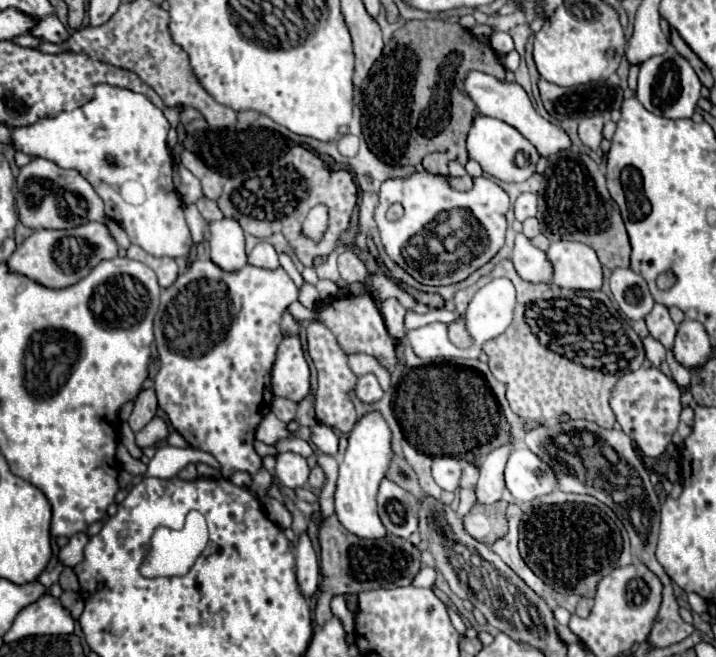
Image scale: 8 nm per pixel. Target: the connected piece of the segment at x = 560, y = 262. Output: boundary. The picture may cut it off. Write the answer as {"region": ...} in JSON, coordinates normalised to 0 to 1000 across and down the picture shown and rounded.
{"region":[[[771,368],[768,377],[763,381],[763,393],[771,402],[771,429],[782,438],[793,441],[838,441],[841,435],[841,405],[838,396],[832,393],[832,384],[813,371],[813,368]]]}

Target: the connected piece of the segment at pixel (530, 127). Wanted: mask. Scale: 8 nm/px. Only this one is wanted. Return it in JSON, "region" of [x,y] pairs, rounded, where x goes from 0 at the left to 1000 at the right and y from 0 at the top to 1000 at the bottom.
{"region":[[[656,107],[656,110],[648,116],[648,122],[645,122],[645,134],[648,134],[648,140],[659,149],[659,155],[665,158],[665,164],[668,164],[670,174],[682,174],[682,177],[687,177],[687,180],[698,180],[698,183],[709,186],[712,192],[721,192],[721,198],[726,198],[726,201],[732,204],[732,210],[737,210],[737,213],[749,222],[749,228],[751,228],[757,237],[777,234],[777,228],[791,228],[791,225],[796,225],[796,210],[793,210],[793,204],[791,204],[782,192],[777,192],[777,189],[760,183],[760,180],[746,167],[746,161],[743,161],[737,143],[735,143],[735,137],[732,137],[723,125],[707,125],[707,122],[690,119],[690,116],[684,116],[684,113],[679,113],[679,110]]]}

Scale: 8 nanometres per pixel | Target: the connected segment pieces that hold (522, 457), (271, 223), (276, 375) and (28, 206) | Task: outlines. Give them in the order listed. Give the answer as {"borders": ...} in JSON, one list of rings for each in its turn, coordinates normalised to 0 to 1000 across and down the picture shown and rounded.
{"borders":[[[[721,682],[712,691],[707,706],[707,743],[721,761],[740,764],[774,749],[777,740],[777,718],[743,685]]],[[[411,222],[399,237],[388,240],[377,253],[321,268],[313,277],[310,298],[304,301],[310,326],[316,332],[332,335],[332,341],[344,356],[352,356],[358,362],[374,362],[383,353],[394,353],[425,405],[436,405],[439,393],[444,390],[458,390],[469,377],[469,368],[478,356],[478,353],[455,353],[444,371],[422,359],[422,338],[433,323],[433,317],[453,311],[458,317],[461,344],[466,350],[480,350],[486,347],[497,307],[500,307],[500,286],[492,274],[492,265],[486,259],[469,259],[469,262],[458,259],[439,231],[422,222]]],[[[416,511],[397,514],[380,557],[380,597],[419,612],[433,591],[433,560]]],[[[47,240],[39,253],[28,256],[22,271],[22,314],[28,338],[45,350],[56,347],[106,347],[123,338],[145,338],[145,307],[131,292],[126,277],[106,259],[87,259],[70,244]]]]}

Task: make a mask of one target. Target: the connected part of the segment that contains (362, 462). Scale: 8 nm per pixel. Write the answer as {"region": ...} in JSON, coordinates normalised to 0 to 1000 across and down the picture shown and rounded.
{"region":[[[531,627],[508,630],[486,664],[486,682],[475,703],[469,743],[469,785],[478,801],[503,819],[536,819],[539,807],[525,779],[525,752],[547,700],[547,658]]]}

